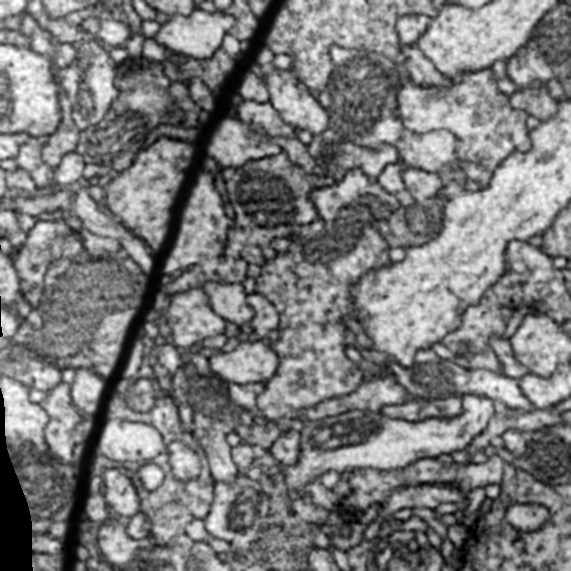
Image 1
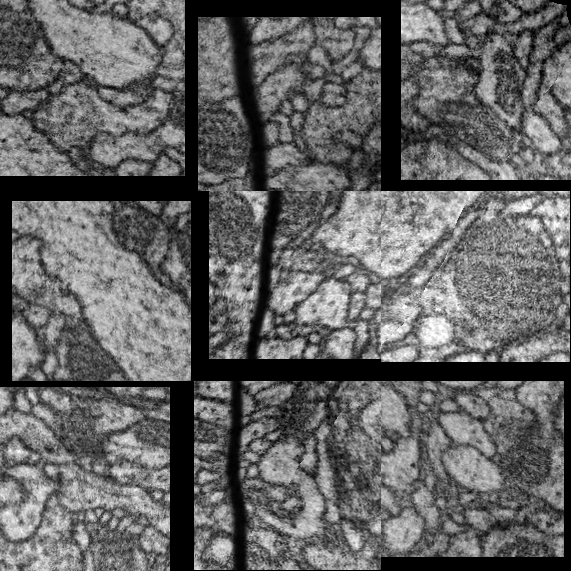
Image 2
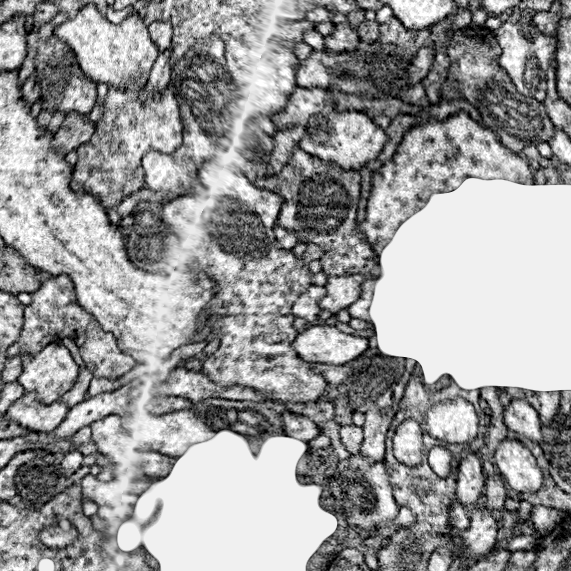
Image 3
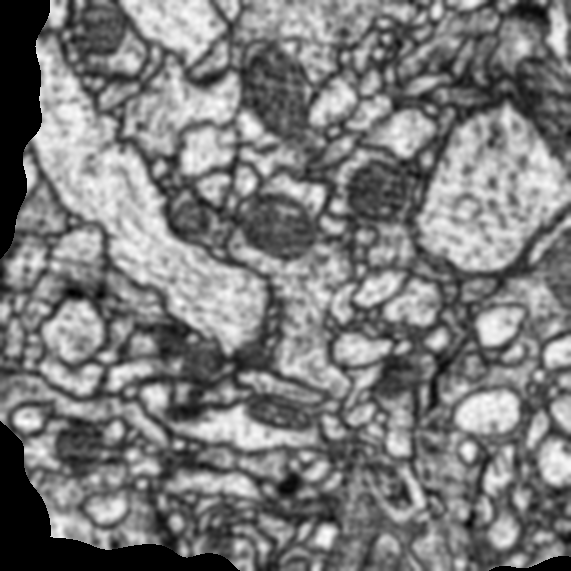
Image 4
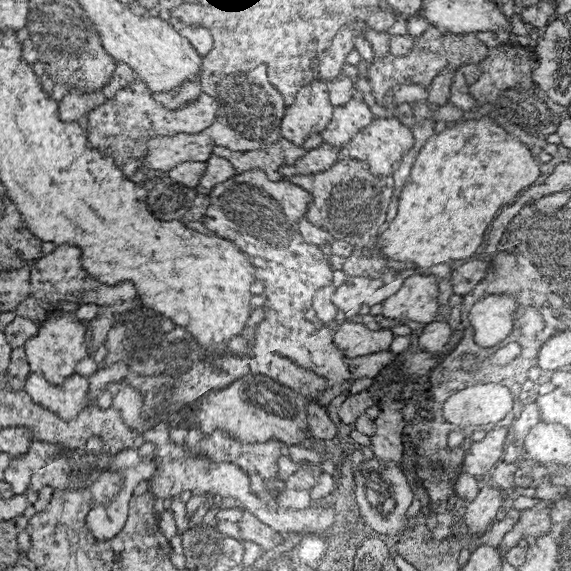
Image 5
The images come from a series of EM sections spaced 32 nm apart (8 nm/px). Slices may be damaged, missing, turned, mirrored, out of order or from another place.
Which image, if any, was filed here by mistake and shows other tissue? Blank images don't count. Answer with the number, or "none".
none

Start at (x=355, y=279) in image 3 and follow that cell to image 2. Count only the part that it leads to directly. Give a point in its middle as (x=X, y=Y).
(x=292, y=290)

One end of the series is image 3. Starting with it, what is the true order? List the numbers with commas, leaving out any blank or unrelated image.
3, 1, 4, 5, 2

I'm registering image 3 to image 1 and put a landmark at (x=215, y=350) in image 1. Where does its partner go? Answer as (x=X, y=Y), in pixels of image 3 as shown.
(x=361, y=332)

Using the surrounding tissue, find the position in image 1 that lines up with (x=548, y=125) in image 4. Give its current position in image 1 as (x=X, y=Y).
(x=123, y=158)

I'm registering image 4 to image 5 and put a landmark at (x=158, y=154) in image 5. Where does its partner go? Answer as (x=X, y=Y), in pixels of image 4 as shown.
(x=184, y=156)

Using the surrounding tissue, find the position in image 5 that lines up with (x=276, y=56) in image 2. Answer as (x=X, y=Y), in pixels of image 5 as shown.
(x=345, y=6)

